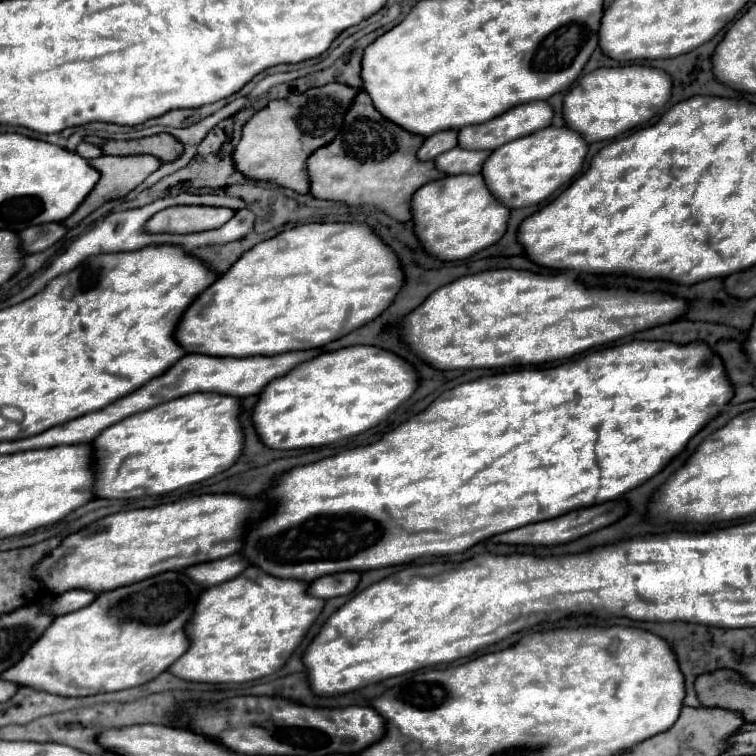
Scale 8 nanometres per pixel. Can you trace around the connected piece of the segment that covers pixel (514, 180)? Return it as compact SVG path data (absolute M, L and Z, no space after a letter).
M546 127L494 149L482 165L484 183L502 205L508 205L508 209L538 205L572 181L582 169L586 151L588 145L580 133L570 133L568 127Z

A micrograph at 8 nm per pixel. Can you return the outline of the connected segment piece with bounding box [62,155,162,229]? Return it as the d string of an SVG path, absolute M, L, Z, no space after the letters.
M102 155L102 157L98 157L98 159L92 159L90 161L90 165L94 167L94 169L98 169L100 173L102 173L102 177L100 177L100 181L98 181L98 185L94 187L94 191L86 197L86 201L66 219L66 221L62 221L68 229L72 229L72 227L76 227L84 217L88 217L92 211L96 211L100 205L104 205L106 201L112 201L112 199L120 199L120 197L124 197L124 195L128 195L132 189L136 189L150 173L154 173L160 165L162 165L162 161L158 159L158 157L152 157L152 155L130 155L130 157L112 157L112 155Z

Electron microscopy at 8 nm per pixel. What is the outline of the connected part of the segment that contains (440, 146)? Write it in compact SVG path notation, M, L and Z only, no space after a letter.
M440 131L430 135L422 147L418 149L418 159L420 161L432 161L436 159L440 153L450 151L456 147L456 131Z

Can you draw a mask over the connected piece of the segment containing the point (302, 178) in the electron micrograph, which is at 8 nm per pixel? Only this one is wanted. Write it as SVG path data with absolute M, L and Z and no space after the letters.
M330 83L324 87L308 89L302 95L270 101L268 107L254 113L242 129L242 139L232 151L236 171L240 171L246 179L276 183L300 195L308 193L310 181L306 173L306 157L336 137L354 95L356 89L348 85Z

